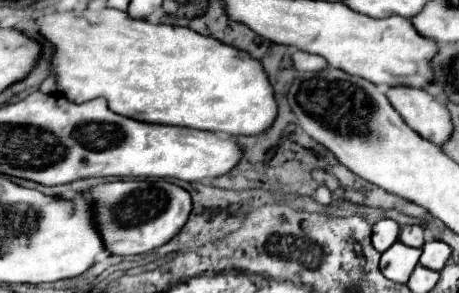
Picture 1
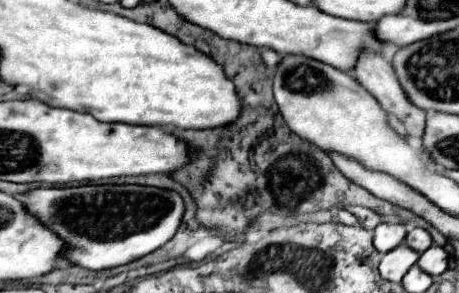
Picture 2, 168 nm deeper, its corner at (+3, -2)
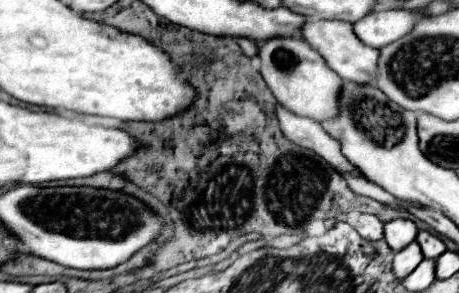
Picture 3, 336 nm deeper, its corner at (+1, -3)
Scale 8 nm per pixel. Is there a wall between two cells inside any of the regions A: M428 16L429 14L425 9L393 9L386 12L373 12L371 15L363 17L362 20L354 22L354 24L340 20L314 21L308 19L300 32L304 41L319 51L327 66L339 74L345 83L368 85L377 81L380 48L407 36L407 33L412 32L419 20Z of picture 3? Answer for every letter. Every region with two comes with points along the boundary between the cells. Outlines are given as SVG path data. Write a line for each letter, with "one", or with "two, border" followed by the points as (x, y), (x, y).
A: two, border (354, 24), (352, 26), (354, 33), (364, 43), (379, 49)

